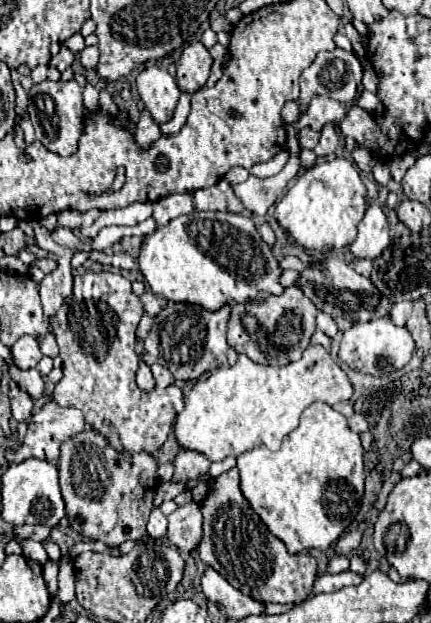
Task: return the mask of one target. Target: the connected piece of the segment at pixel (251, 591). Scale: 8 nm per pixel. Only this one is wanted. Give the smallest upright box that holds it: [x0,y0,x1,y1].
[201,467,317,603]

